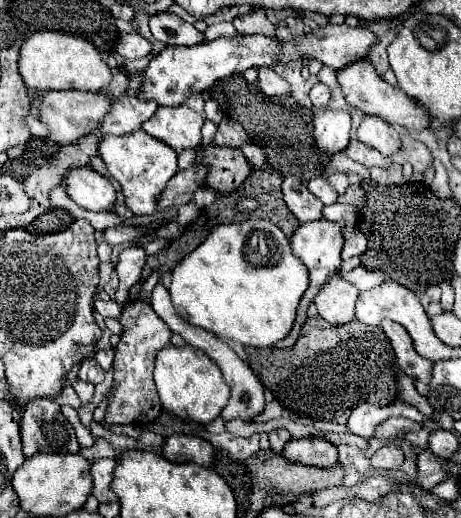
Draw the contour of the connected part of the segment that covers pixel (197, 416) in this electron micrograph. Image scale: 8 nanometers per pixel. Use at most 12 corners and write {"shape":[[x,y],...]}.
{"shape":[[191,346],[163,348],[153,380],[163,410],[209,424],[231,398]]}

